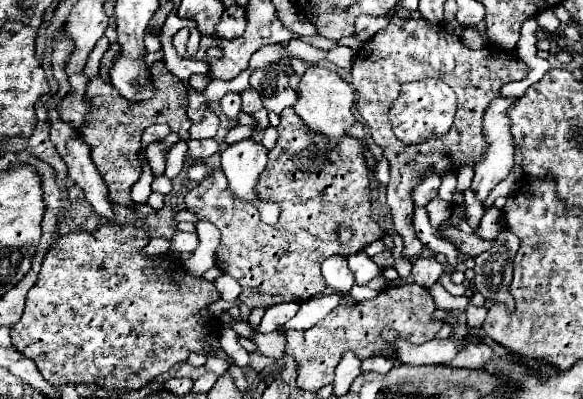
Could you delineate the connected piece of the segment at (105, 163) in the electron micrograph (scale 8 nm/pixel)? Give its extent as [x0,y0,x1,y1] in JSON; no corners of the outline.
[81,62,191,205]

